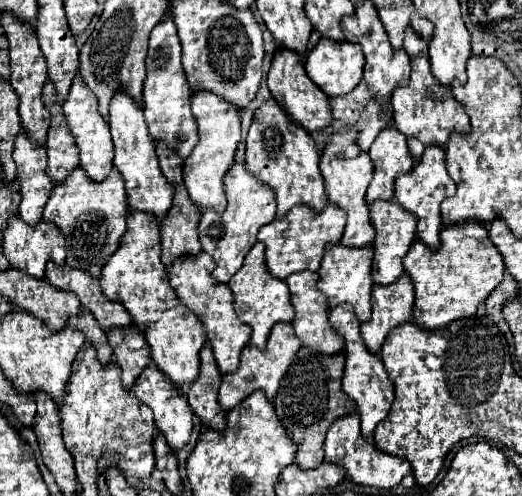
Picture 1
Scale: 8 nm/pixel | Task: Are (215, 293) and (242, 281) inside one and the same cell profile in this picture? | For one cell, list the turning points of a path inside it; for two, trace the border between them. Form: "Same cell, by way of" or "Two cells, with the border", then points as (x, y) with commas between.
Two cells, with the border (228, 284), (232, 292), (232, 297), (234, 298), (233, 306), (236, 310), (237, 318), (240, 320), (240, 323), (247, 323), (252, 330), (248, 345)

